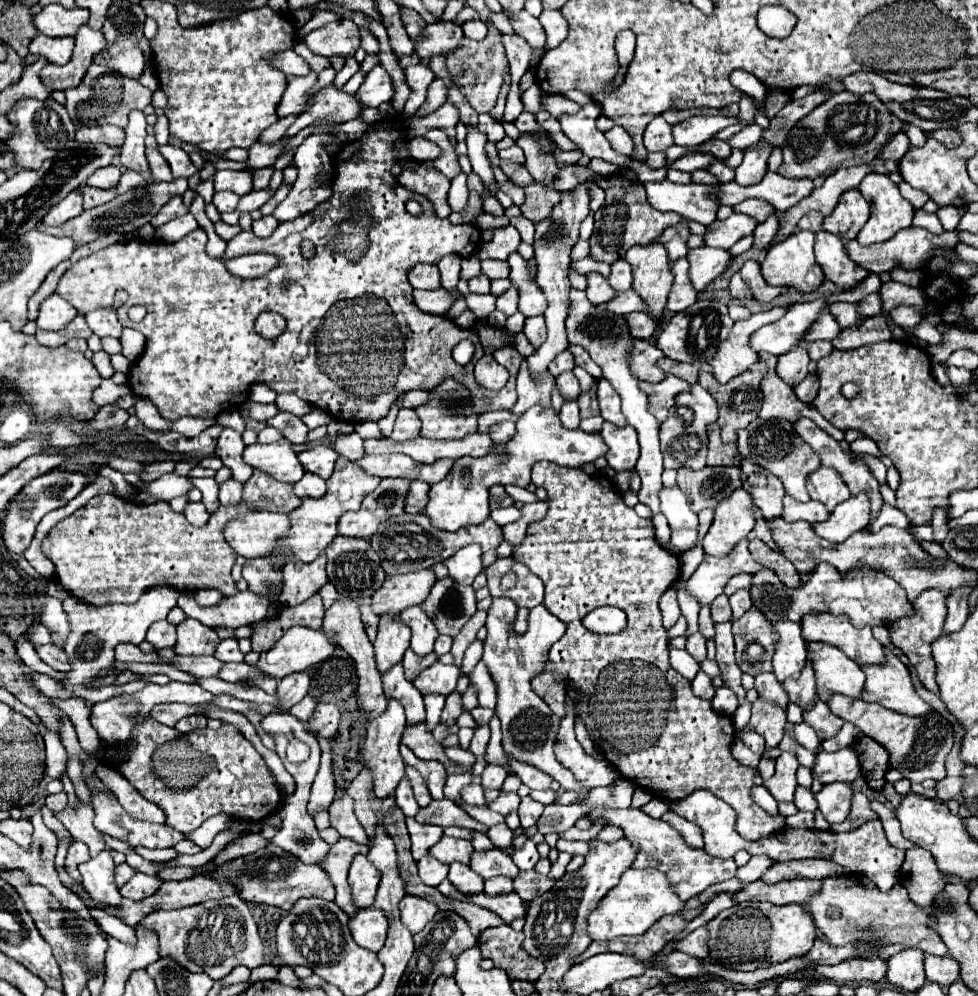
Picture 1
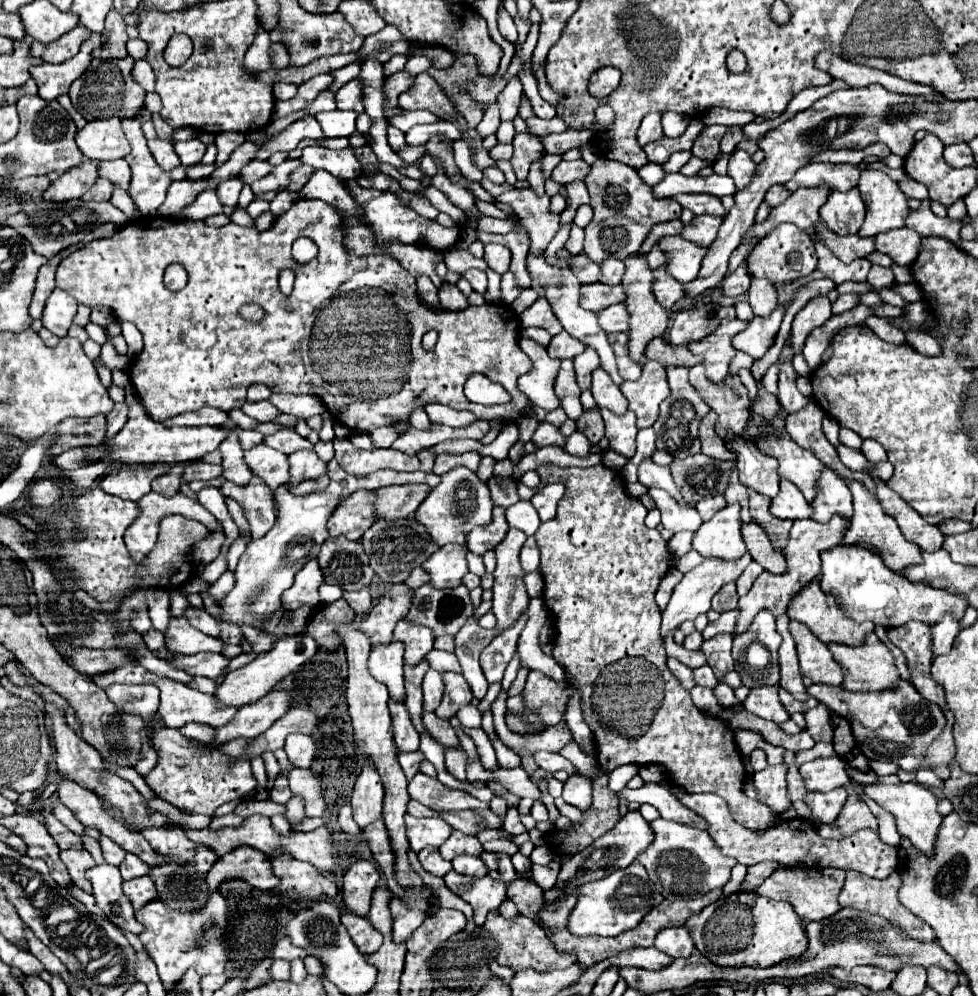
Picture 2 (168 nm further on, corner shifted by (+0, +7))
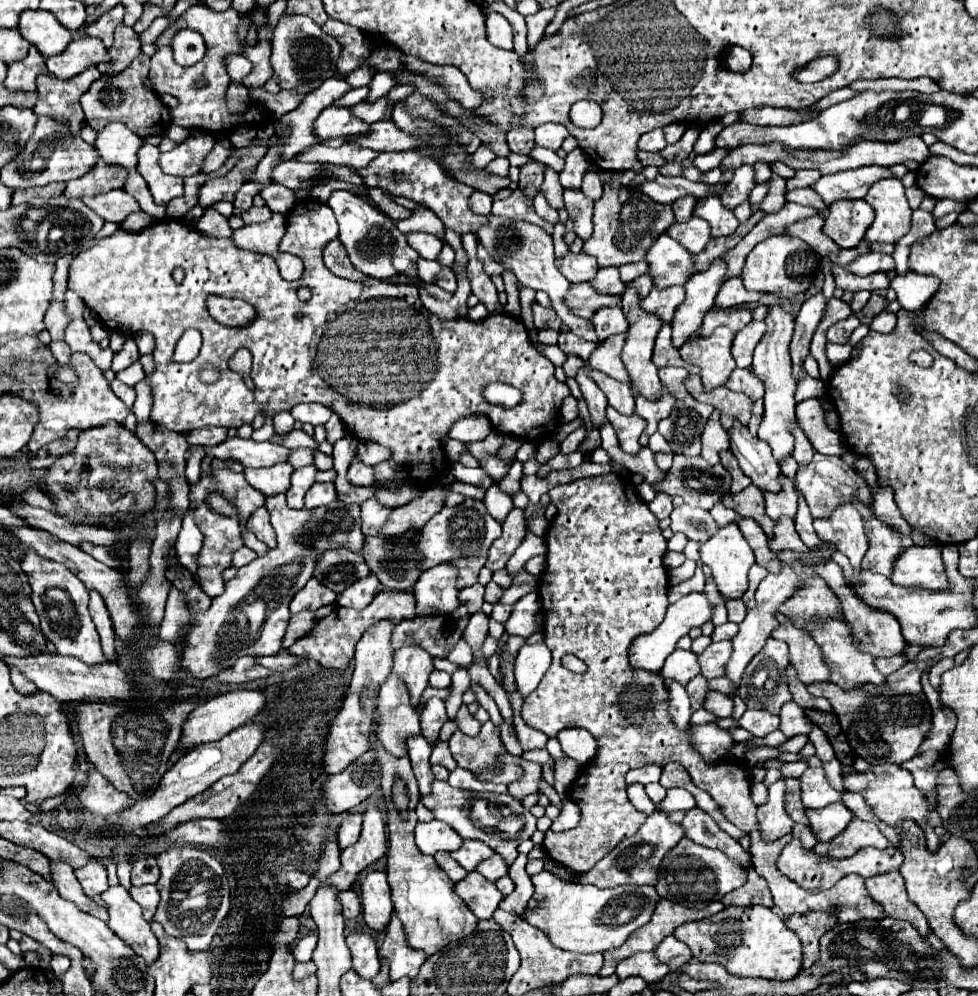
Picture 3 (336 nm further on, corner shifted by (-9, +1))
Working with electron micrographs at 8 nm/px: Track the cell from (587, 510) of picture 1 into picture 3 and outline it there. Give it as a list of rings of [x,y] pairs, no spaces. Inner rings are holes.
[[[617,474],[559,484],[549,492],[549,496],[557,506],[557,516],[551,520],[545,534],[547,566],[539,580],[539,596],[541,608],[545,612],[543,636],[545,644],[553,652],[553,662],[539,686],[525,698],[521,716],[527,726],[547,734],[549,738],[557,736],[557,732],[561,732],[563,728],[585,728],[597,740],[595,758],[581,770],[581,774],[567,790],[567,796],[581,808],[581,820],[575,828],[563,834],[545,836],[543,844],[549,858],[583,874],[591,870],[603,856],[607,856],[619,842],[633,836],[639,824],[647,820],[647,816],[637,814],[637,809],[629,802],[625,774],[631,768],[641,768],[647,764],[665,766],[667,762],[679,762],[691,774],[693,784],[713,796],[729,822],[733,822],[747,834],[753,832],[757,826],[757,808],[751,800],[751,778],[745,764],[705,764],[689,744],[689,730],[677,730],[667,714],[667,690],[663,686],[663,678],[659,674],[647,674],[645,670],[631,670],[629,666],[629,644],[637,636],[655,630],[663,622],[665,610],[669,606],[667,568],[663,566],[667,540],[661,536],[659,520],[637,496],[635,484],[629,478],[621,478]],[[567,652],[575,654],[587,664],[587,670],[583,674],[575,674],[561,666],[561,656]]]

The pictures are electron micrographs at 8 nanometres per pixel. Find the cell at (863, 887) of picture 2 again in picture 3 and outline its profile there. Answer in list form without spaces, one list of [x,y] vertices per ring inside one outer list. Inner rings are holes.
[[[889,870],[887,874],[877,874],[865,878],[865,886],[875,902],[879,902],[887,916],[899,918],[915,926],[915,930],[925,938],[931,930],[923,912],[907,898],[903,878],[899,870]]]

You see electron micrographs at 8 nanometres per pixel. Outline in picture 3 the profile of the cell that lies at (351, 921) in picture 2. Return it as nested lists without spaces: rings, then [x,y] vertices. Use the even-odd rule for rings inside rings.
[[[353,932],[347,936],[347,948],[351,950],[353,958],[353,970],[361,978],[375,978],[379,972],[379,958],[377,958],[377,946],[375,940],[369,934]]]

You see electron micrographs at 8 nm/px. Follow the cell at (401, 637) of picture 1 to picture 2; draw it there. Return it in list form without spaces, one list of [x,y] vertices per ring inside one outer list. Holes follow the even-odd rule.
[[[392,640],[388,644],[376,644],[372,648],[368,670],[376,680],[386,684],[390,698],[394,700],[404,698],[402,666],[404,666],[404,644],[402,642]]]

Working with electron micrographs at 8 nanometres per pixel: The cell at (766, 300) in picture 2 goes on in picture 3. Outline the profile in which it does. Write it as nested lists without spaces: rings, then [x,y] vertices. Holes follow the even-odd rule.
[[[773,306],[769,308],[769,316],[765,322],[767,322],[767,334],[763,336],[763,342],[759,342],[753,354],[753,370],[759,376],[759,380],[765,384],[765,414],[757,436],[773,448],[775,460],[783,464],[783,460],[793,454],[793,442],[795,442],[791,434],[791,428],[795,424],[795,398],[793,398],[795,378],[791,374],[791,358],[789,358],[793,316],[787,314],[783,308]]]

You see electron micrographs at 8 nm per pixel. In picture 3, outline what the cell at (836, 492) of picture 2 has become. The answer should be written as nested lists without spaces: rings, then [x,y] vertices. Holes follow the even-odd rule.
[[[853,504],[839,506],[831,518],[817,518],[813,526],[823,542],[831,542],[841,554],[851,560],[851,566],[859,570],[861,560],[867,552],[867,536],[863,518]]]

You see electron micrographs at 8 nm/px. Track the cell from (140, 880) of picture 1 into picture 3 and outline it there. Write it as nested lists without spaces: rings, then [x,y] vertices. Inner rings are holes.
[[[153,884],[149,886],[133,886],[129,890],[131,898],[143,908],[143,918],[149,922],[157,910],[157,904],[159,904],[159,892]]]

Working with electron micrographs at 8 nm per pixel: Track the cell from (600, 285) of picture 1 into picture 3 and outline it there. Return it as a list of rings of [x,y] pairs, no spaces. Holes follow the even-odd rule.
[[[567,252],[561,258],[555,258],[555,266],[559,266],[559,272],[569,280],[569,282],[589,282],[595,272],[599,270],[595,258],[579,252],[571,254]]]

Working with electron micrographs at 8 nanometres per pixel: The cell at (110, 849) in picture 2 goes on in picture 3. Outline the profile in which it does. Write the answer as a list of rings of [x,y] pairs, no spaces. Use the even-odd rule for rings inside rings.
[[[127,860],[119,862],[117,864],[117,876],[119,876],[119,884],[123,884],[127,890],[131,888],[131,880],[129,880],[129,874],[131,874],[131,864]]]

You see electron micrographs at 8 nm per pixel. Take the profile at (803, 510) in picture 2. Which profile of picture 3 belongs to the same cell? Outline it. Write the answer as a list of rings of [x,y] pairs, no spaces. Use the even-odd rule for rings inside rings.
[[[779,476],[781,482],[781,492],[773,494],[773,492],[763,492],[765,496],[765,510],[767,516],[777,520],[779,516],[795,516],[797,512],[797,494],[793,492],[793,484],[787,476]]]

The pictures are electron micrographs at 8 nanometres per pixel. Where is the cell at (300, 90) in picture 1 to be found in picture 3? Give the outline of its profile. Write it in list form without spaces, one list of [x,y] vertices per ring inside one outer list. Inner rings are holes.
[[[264,87],[249,89],[251,99],[265,104],[267,110],[271,110],[273,118],[281,118],[283,114],[291,112],[295,106],[299,106],[303,94],[295,90],[281,90],[277,94],[267,92]]]

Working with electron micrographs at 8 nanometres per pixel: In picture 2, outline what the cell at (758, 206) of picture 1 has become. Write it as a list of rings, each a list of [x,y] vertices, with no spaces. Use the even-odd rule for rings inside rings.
[[[772,186],[772,188],[766,192],[764,202],[766,202],[770,208],[776,208],[776,206],[782,204],[788,196],[790,196],[790,192],[786,192],[784,186]]]

